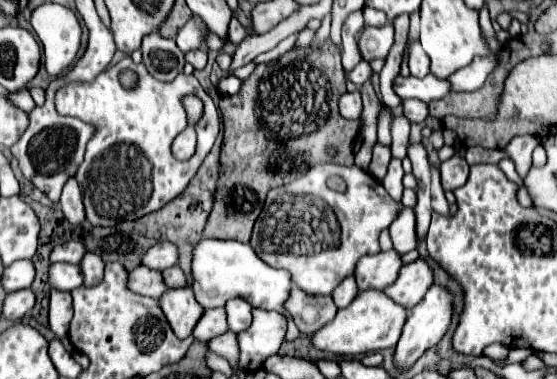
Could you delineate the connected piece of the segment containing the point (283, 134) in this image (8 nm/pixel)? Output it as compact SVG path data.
M327 41L321 49L297 49L283 55L279 61L261 63L249 79L243 81L243 87L237 95L223 95L219 101L219 111L223 115L223 147L221 147L221 177L217 185L215 205L209 217L209 223L203 231L207 239L235 239L249 243L253 225L263 209L267 191L281 187L281 181L287 173L295 173L301 167L311 167L327 163L325 155L327 145L335 145L339 155L339 165L353 165L351 143L359 135L359 121L349 121L339 115L339 97L345 93L345 73L341 67L339 49Z

